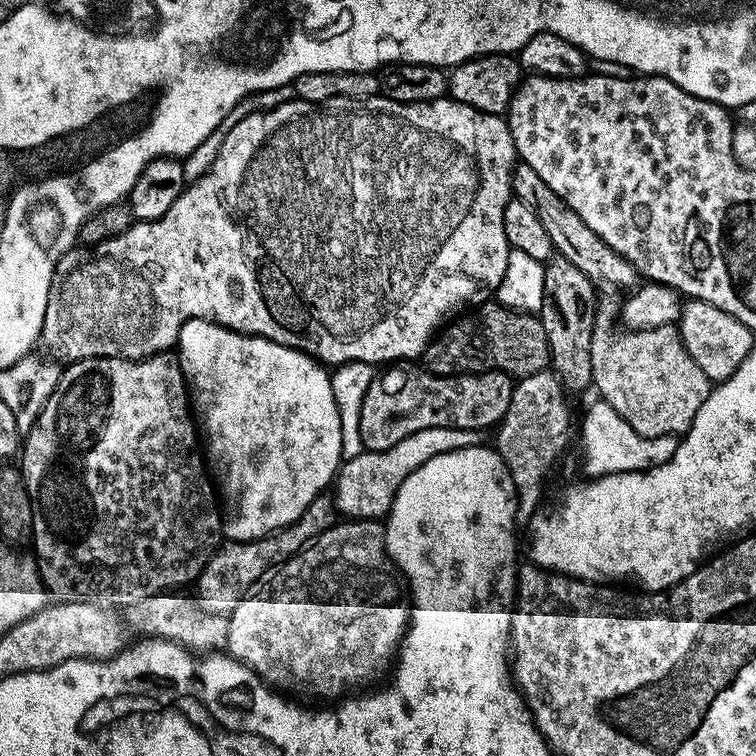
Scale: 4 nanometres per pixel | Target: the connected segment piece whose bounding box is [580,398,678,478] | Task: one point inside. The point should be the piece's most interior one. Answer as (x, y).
(611, 445)

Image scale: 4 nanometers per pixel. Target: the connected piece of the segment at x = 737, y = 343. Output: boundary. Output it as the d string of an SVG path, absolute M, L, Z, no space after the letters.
M689 299L681 307L678 331L686 346L686 354L698 362L698 370L706 374L706 378L719 382L730 378L738 366L750 354L754 346L753 329L747 328L738 318L726 314L726 310L718 310L718 306L710 306L710 302Z

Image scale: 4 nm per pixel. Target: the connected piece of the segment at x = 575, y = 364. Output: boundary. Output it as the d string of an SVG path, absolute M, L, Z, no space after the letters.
M553 255L544 264L544 297L538 313L546 338L550 342L550 368L565 389L580 392L592 384L590 366L590 342L596 325L597 285L593 284L578 266L566 262L566 258Z

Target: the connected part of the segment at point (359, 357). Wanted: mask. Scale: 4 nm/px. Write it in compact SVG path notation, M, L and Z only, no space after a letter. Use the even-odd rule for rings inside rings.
M383 94L363 98L335 96L330 98L325 104L311 104L299 98L291 99L284 100L281 104L276 104L273 108L266 109L265 112L252 110L248 116L239 120L230 131L223 135L221 148L217 150L217 157L214 158L214 162L208 172L191 181L178 198L178 202L174 202L174 206L170 206L170 210L166 210L166 214L162 214L162 218L133 222L122 234L118 234L109 240L103 240L101 244L93 244L90 250L84 246L73 247L71 252L68 252L57 262L56 275L52 278L52 293L48 296L48 301L46 302L46 314L42 322L39 339L42 348L44 344L45 350L49 352L47 355L53 361L71 362L73 360L94 358L95 356L117 356L123 360L144 360L148 356L156 356L159 352L169 351L179 341L180 331L186 321L212 320L232 332L244 332L248 336L261 336L279 344L289 344L292 348L297 348L299 352L308 353L312 359L320 361L325 366L354 363L379 366L379 364L384 363L384 365L387 365L389 362L412 362L415 361L412 360L415 356L416 359L423 357L424 347L428 345L428 341L436 335L438 329L445 321L455 317L457 313L467 309L469 306L479 306L485 303L495 293L497 286L500 285L502 278L506 274L506 262L508 261L510 249L506 238L506 230L502 226L502 216L506 214L508 201L513 199L512 173L518 163L514 138L510 134L508 122L504 116L495 116L489 112L474 110L474 106L466 106L462 102L451 98L431 100L430 102L414 102L413 104L403 104Z

